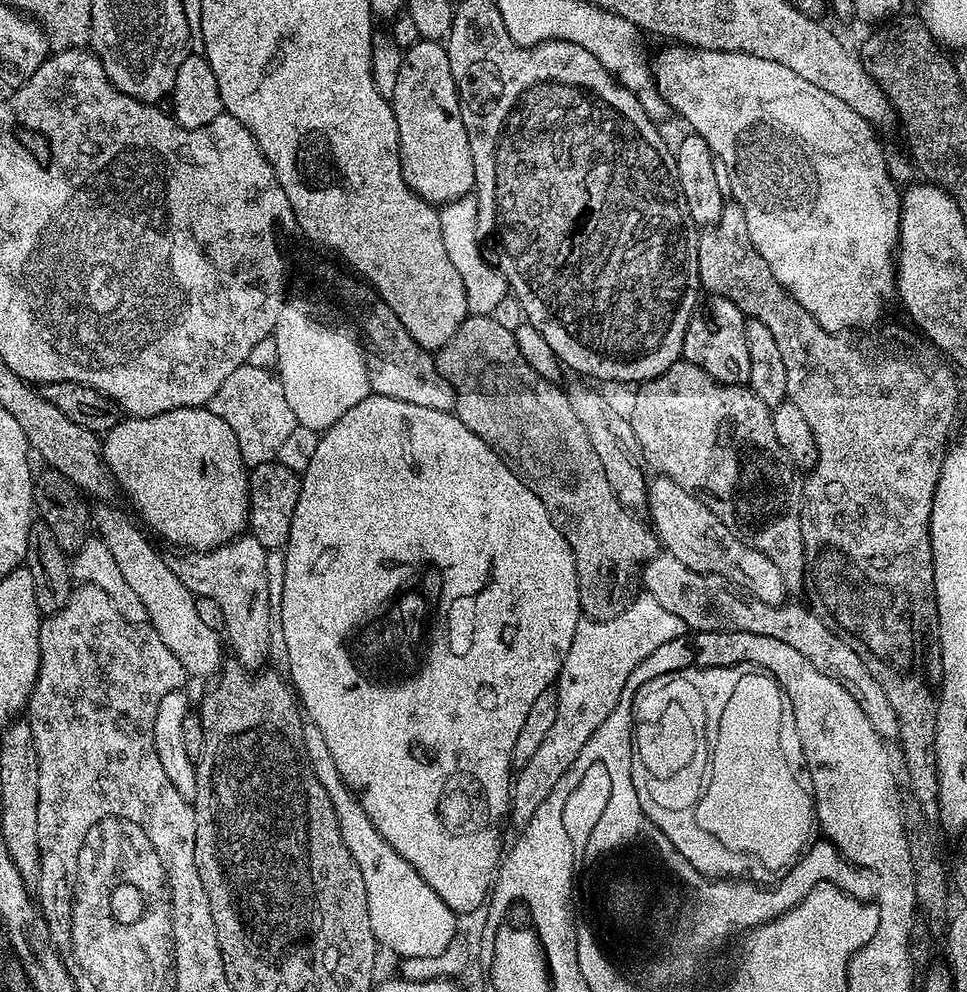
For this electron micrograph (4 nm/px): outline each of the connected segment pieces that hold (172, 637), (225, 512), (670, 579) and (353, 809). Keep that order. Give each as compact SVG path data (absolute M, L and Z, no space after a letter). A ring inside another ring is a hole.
M108 502L97 503L91 513L90 520L94 525L95 535L108 547L110 554L114 554L114 562L118 562L118 570L122 570L122 578L126 578L126 586L130 586L130 590L134 590L134 594L138 594L142 606L146 606L148 611L147 623L156 631L158 638L162 638L162 642L166 642L166 646L170 646L170 650L174 650L174 656L178 658L178 662L182 662L182 666L187 670L189 677L215 677L221 671L226 660L226 657L224 657L226 648L222 643L221 633L210 630L210 626L202 623L202 617L199 616L196 609L196 597L192 595L189 588L182 586L182 582L178 582L171 563L167 559L163 560L156 553L155 546L148 544L147 538L140 533L139 528L131 524L118 509L111 508L112 506Z
M208 406L202 408L179 408L163 412L157 416L134 416L121 419L103 437L102 451L104 453L104 464L112 474L115 487L120 488L128 495L130 503L136 507L136 512L165 540L168 544L177 544L177 549L191 550L193 552L209 552L212 548L217 548L223 544L228 544L235 540L248 528L248 473L242 460L242 452L239 449L238 438L235 437L234 430L211 412Z
M667 550L657 551L656 555L644 565L642 580L643 576L643 591L647 595L653 596L664 609L670 610L670 614L682 618L682 622L686 622L686 626L692 632L749 632L750 634L762 634L762 638L778 638L778 642L786 642L786 646L798 650L798 654L802 654L802 658L806 658L806 662L810 662L810 666L814 666L814 670L826 674L826 678L834 678L834 682L838 682L838 686L842 686L852 695L854 702L858 702L858 706L862 706L862 714L866 714L866 718L870 718L870 726L874 726L874 730L881 740L892 742L899 737L900 731L898 730L898 720L894 714L894 706L890 706L890 698L886 698L882 686L878 686L878 682L874 682L874 674L870 674L870 670L866 670L862 658L858 658L858 654L854 654L854 650L850 650L850 646L846 646L846 642L842 642L842 638L838 638L838 634L831 632L813 614L811 607L799 608L798 605L791 604L791 602L782 604L762 602L737 588L724 576L713 572L690 570L685 564L678 562L678 558L674 558Z
M311 722L305 723L304 737L308 757L314 766L314 774L318 774L318 782L326 786L326 794L330 794L330 802L334 802L334 814L338 814L342 842L346 842L346 850L350 850L358 870L362 870L362 882L366 882L370 926L377 941L383 947L385 944L386 947L393 948L400 958L434 958L436 954L442 954L442 950L446 950L446 946L450 946L450 942L458 934L457 913L451 912L446 902L442 902L442 898L438 898L438 894L434 894L434 890L430 890L430 886L422 882L418 870L414 870L414 866L410 866L410 862L406 862L406 858L402 858L402 854L398 854L398 850L394 850L394 846L390 846L390 842L386 842L386 838L382 838L378 830L374 830L374 822L366 818L366 810L362 810L358 798L346 786L342 774L338 774L338 766L334 766L334 758L330 758L330 750L326 750L326 741L323 740L322 733L318 731L318 726L314 726Z

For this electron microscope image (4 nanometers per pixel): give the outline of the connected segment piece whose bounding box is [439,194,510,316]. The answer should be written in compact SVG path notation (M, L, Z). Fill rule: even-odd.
M475 195L462 196L443 205L439 209L440 225L442 226L442 242L446 242L446 254L454 262L454 270L458 270L459 277L462 278L462 286L468 288L468 310L474 316L493 315L495 306L501 302L504 296L509 295L510 289L504 273L492 268L484 261L484 256L480 253L480 244L476 241L478 233L478 206Z

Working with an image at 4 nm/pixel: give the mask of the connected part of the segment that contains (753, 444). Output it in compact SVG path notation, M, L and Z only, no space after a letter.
M683 358L673 362L660 376L656 376L652 380L643 381L636 390L636 397L632 400L630 423L634 434L638 438L640 448L644 452L645 461L651 467L653 464L657 468L655 471L659 475L670 477L678 486L682 486L682 490L686 490L691 496L702 501L745 544L749 544L754 550L766 554L766 558L770 558L770 562L774 562L774 566L778 566L778 574L782 574L782 582L789 593L803 593L805 591L804 574L806 569L804 566L804 543L802 542L802 530L800 529L802 480L801 477L796 477L799 476L797 469L793 468L792 463L789 462L787 454L782 450L782 446L778 446L778 437L774 435L772 409L766 406L766 402L762 402L762 398L755 396L751 388L742 384L720 384L714 378L710 378L710 374L706 374L706 370L694 366L690 361Z

